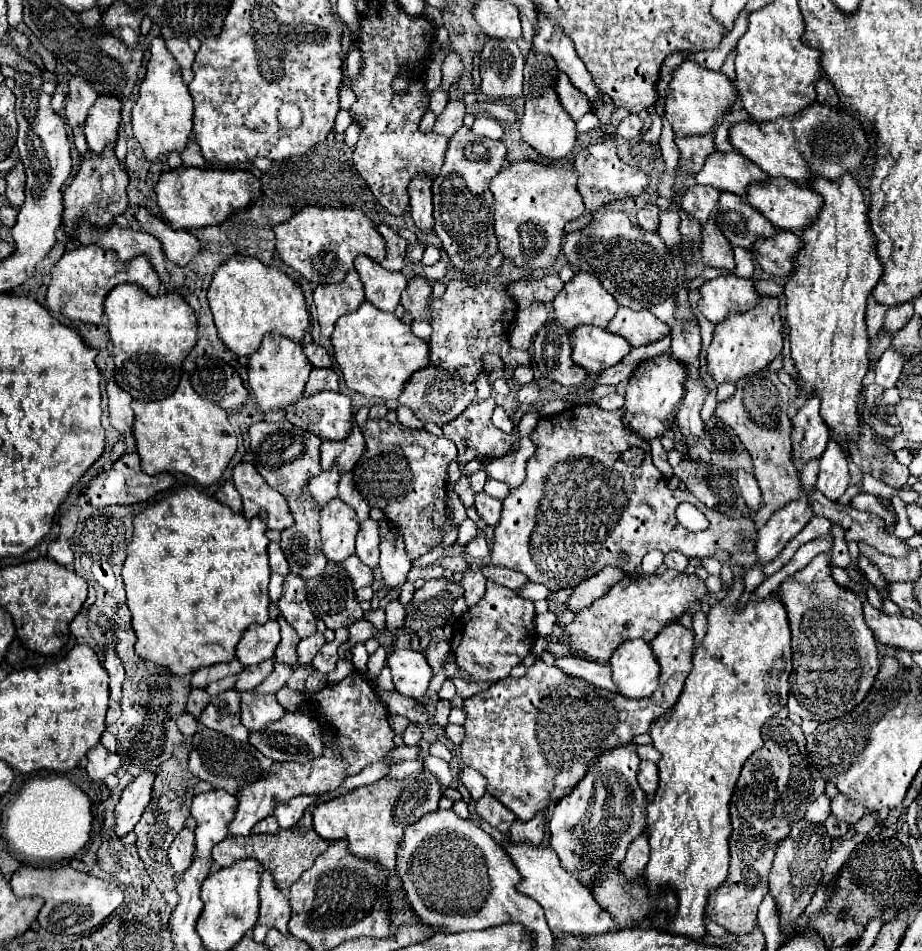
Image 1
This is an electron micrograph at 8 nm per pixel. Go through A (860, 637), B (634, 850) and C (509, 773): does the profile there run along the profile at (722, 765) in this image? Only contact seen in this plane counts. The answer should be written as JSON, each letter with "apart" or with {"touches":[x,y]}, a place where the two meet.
{"A":{"touches":[791,645]},"B":{"touches":[649,849]},"C":{"touches":[681,691]}}

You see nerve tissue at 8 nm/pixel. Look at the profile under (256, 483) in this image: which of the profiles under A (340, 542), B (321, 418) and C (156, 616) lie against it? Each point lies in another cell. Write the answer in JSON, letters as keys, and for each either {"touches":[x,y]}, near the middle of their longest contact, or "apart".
{"A":"apart","B":"apart","C":{"touches":[255,516]}}

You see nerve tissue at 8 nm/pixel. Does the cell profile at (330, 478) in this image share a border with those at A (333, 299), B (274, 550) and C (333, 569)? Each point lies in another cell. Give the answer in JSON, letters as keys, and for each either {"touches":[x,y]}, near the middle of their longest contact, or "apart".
{"A":"apart","B":"apart","C":"apart"}

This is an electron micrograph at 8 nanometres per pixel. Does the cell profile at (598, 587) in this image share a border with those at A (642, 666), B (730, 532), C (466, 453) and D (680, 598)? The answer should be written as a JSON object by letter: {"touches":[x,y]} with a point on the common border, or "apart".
{"A":"apart","B":{"touches":[603,568]},"C":"apart","D":{"touches":[603,595]}}

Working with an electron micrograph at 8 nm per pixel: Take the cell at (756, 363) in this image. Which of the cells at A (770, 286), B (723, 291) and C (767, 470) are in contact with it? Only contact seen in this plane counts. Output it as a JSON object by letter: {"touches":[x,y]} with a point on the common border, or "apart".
{"A":{"touches":[770,296]},"B":{"touches":[740,312]},"C":{"touches":[751,373]}}

